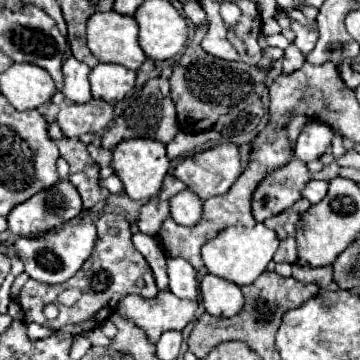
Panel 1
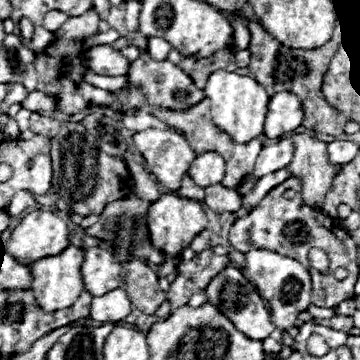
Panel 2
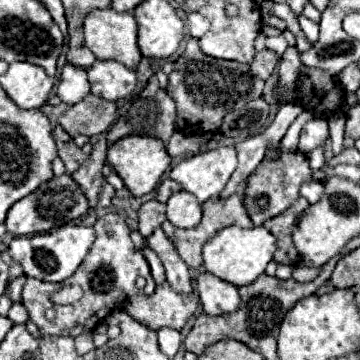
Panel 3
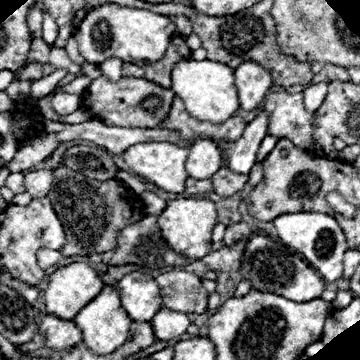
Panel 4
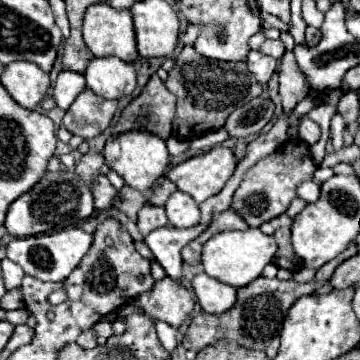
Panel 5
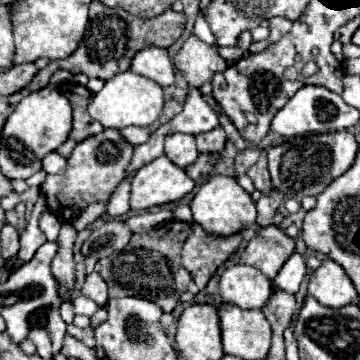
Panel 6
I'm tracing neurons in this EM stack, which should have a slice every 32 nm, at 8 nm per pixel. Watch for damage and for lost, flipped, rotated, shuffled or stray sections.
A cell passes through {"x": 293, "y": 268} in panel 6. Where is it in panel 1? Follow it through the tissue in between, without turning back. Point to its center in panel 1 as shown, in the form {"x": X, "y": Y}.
{"x": 77, "y": 88}

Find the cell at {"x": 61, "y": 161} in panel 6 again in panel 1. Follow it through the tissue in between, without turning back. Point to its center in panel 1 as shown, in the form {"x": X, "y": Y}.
{"x": 316, "y": 190}

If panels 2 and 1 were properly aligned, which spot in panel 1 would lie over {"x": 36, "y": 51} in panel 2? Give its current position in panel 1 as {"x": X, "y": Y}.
{"x": 340, "y": 71}

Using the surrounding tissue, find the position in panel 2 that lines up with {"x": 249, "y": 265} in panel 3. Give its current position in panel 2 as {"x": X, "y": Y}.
{"x": 246, "y": 93}

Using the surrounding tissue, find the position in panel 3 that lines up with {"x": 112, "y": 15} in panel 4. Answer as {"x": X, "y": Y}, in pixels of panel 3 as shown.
{"x": 353, "y": 223}

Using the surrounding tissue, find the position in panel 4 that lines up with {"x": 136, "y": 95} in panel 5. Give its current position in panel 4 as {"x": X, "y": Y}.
{"x": 138, "y": 266}

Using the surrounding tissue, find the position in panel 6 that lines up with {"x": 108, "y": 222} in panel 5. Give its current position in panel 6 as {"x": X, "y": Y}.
{"x": 254, "y": 141}

